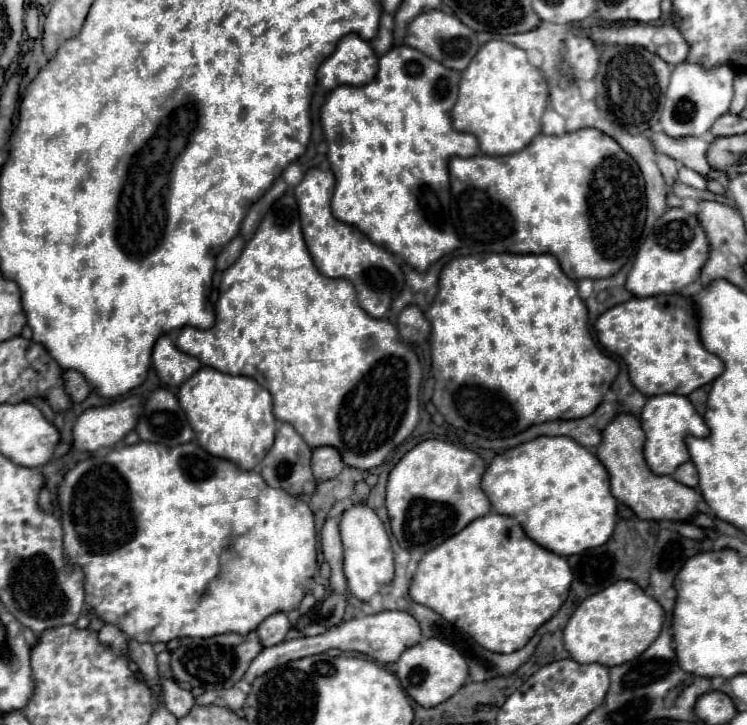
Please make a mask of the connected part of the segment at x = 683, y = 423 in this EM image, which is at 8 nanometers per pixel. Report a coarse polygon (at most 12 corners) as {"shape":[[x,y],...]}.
{"shape":[[649,397],[645,459],[657,475],[689,461],[687,435],[709,435],[687,397]]}

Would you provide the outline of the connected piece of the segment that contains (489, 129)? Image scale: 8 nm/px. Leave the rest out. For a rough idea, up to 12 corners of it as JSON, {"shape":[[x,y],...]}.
{"shape":[[489,41],[451,111],[485,155],[541,133],[547,81],[527,53]]}

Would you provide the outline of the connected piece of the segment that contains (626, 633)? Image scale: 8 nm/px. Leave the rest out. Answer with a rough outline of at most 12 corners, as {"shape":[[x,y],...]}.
{"shape":[[633,581],[587,597],[563,641],[579,663],[623,665],[663,627]]}

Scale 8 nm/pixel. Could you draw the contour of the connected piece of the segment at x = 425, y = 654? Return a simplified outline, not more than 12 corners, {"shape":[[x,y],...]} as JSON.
{"shape":[[431,637],[395,673],[423,707],[447,701],[469,675],[453,645]]}

